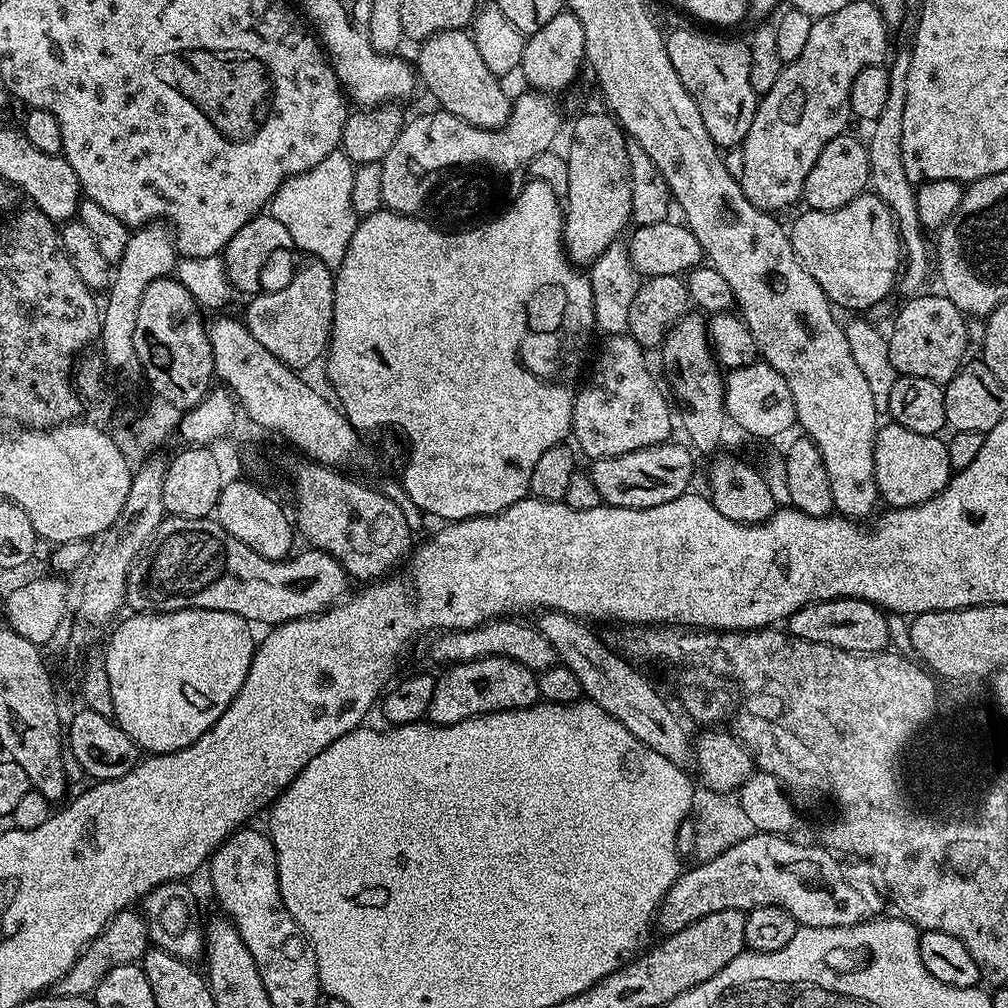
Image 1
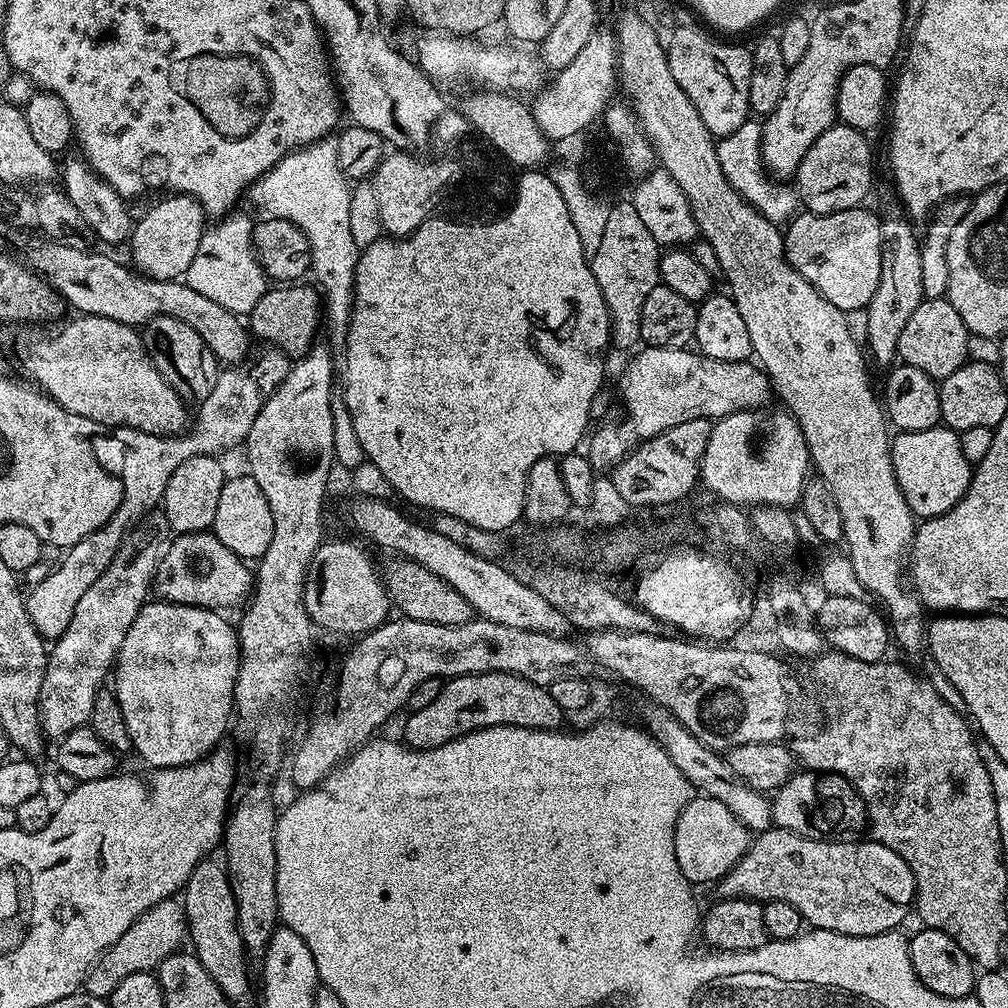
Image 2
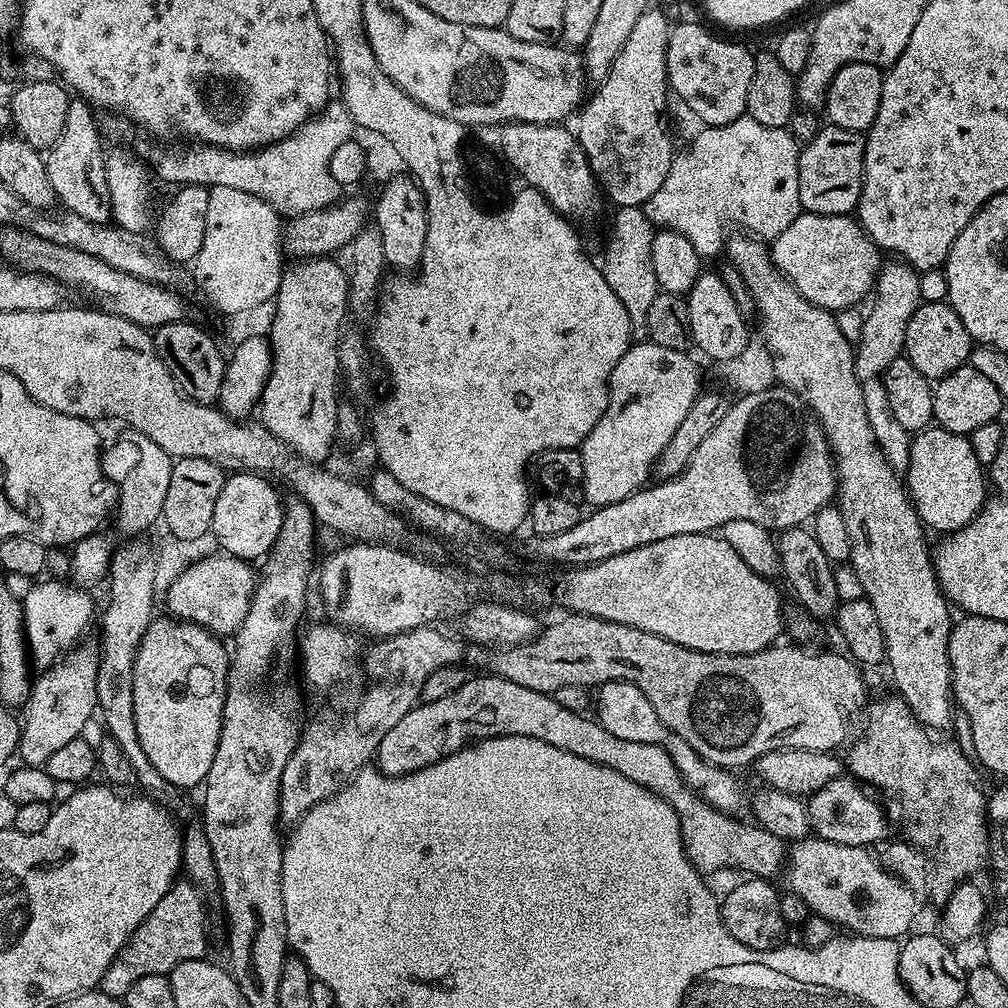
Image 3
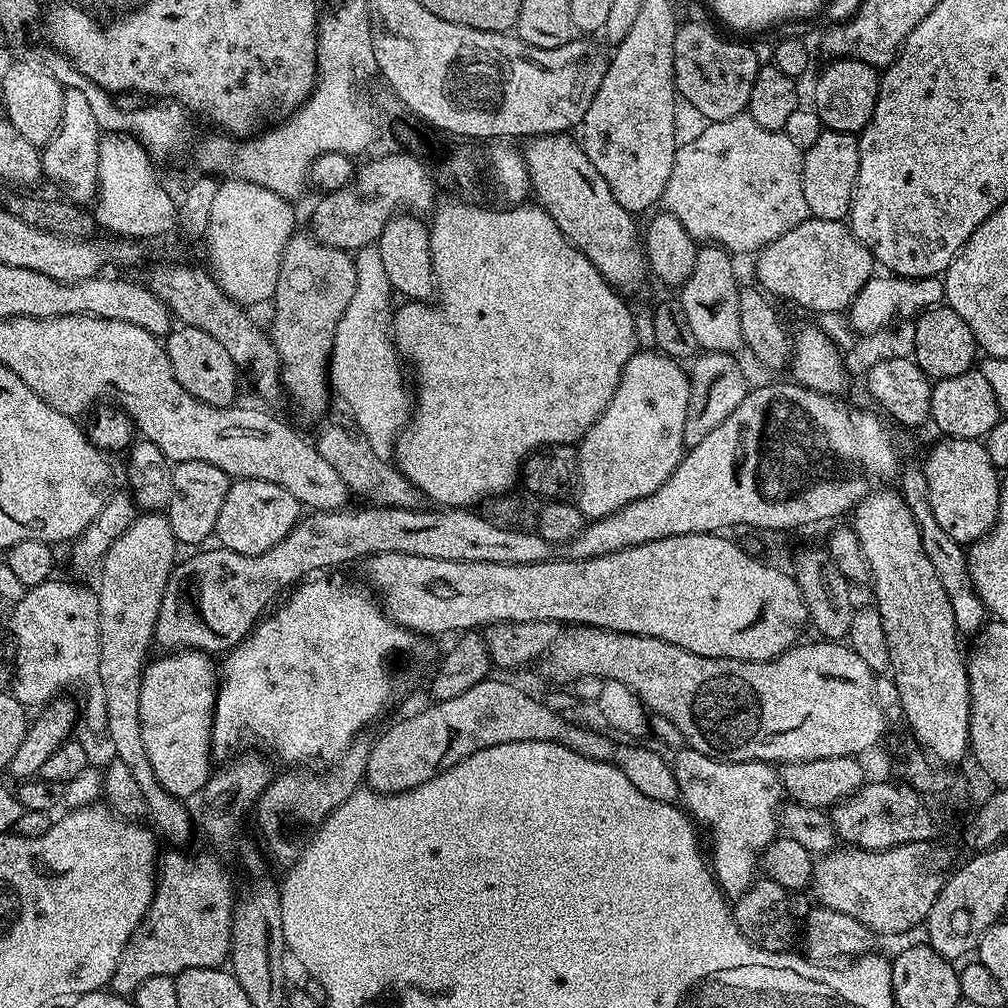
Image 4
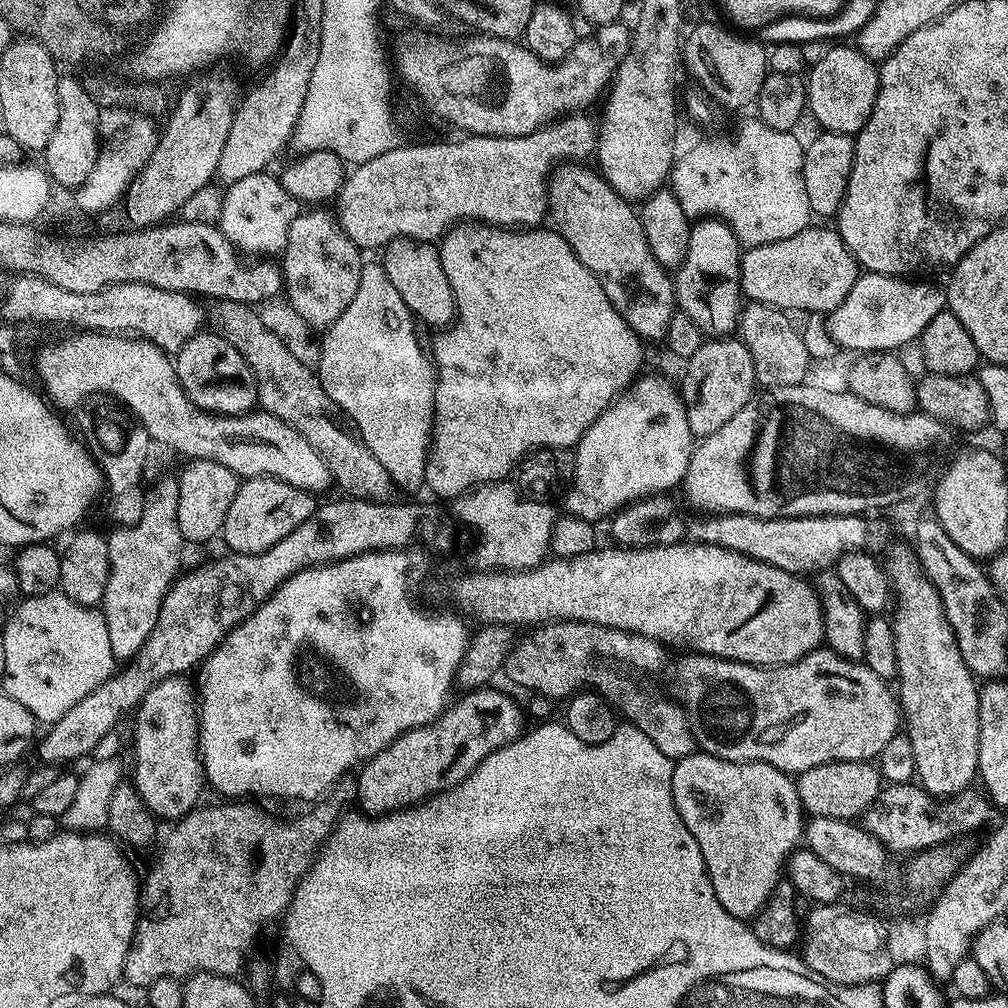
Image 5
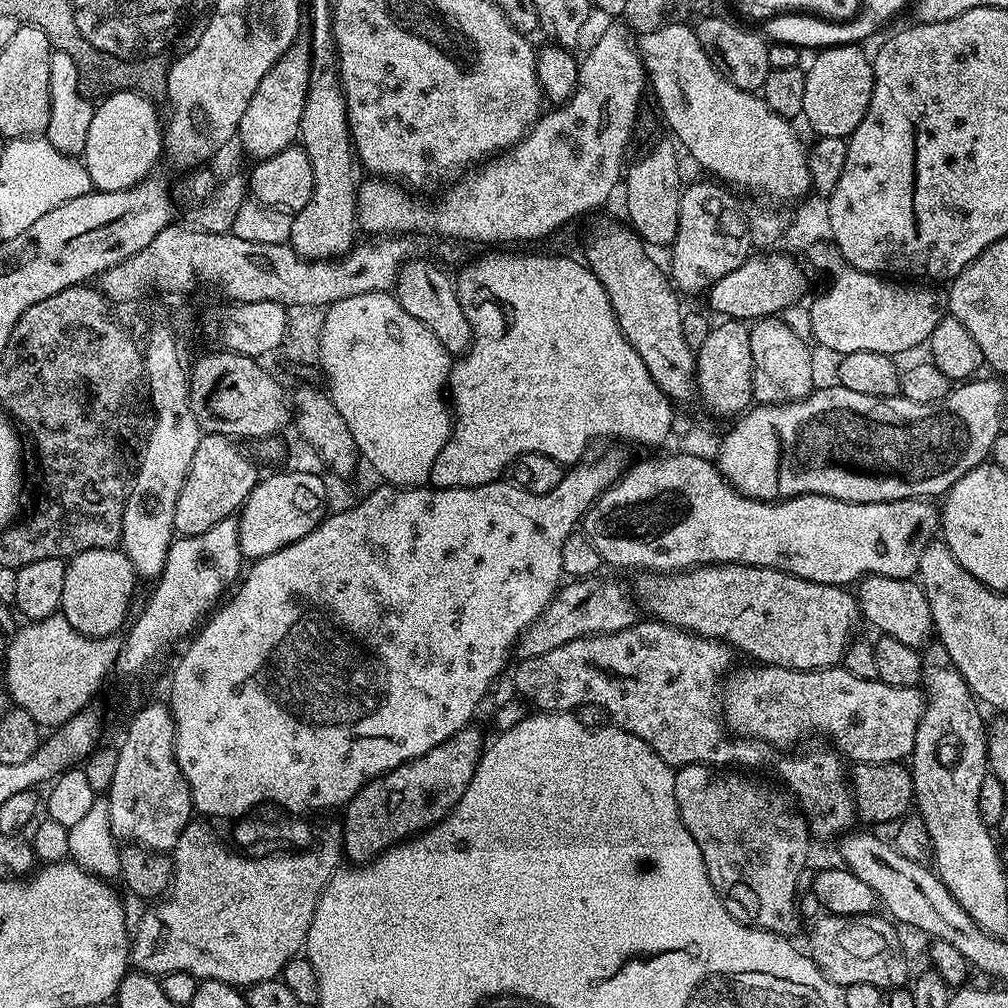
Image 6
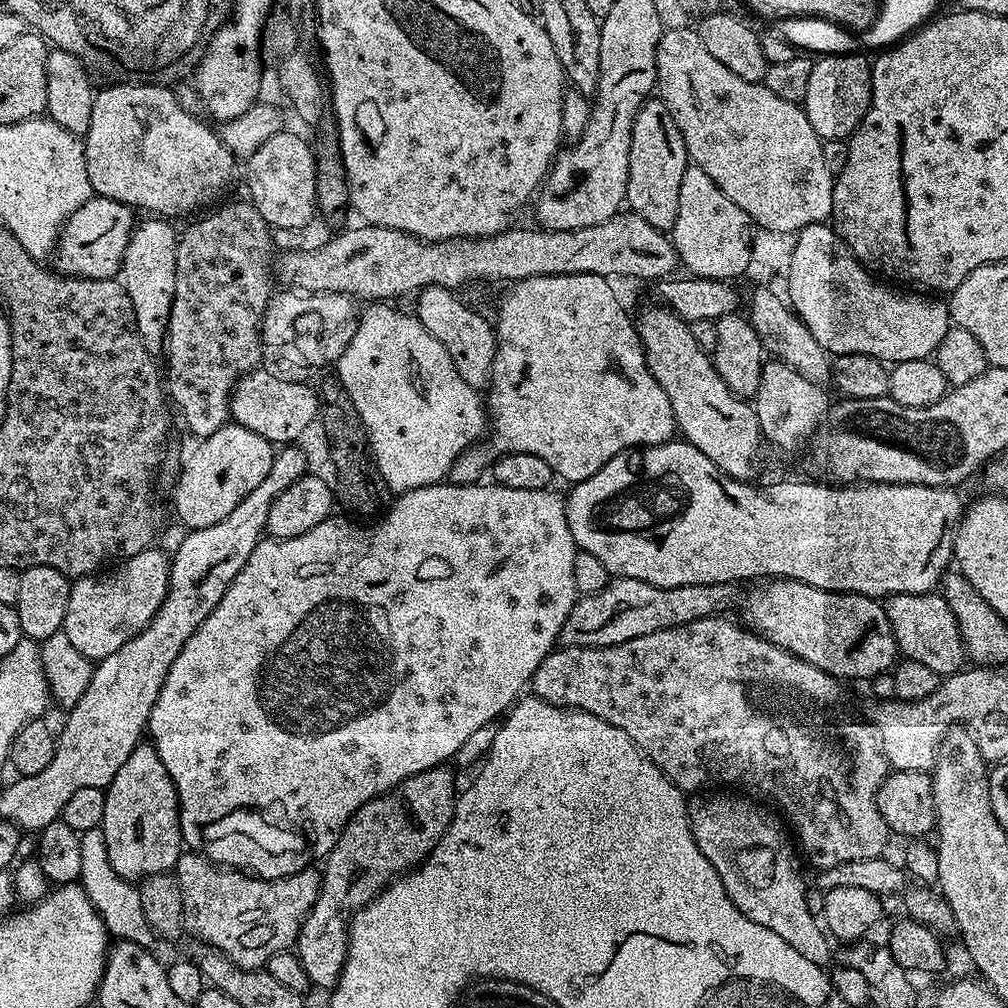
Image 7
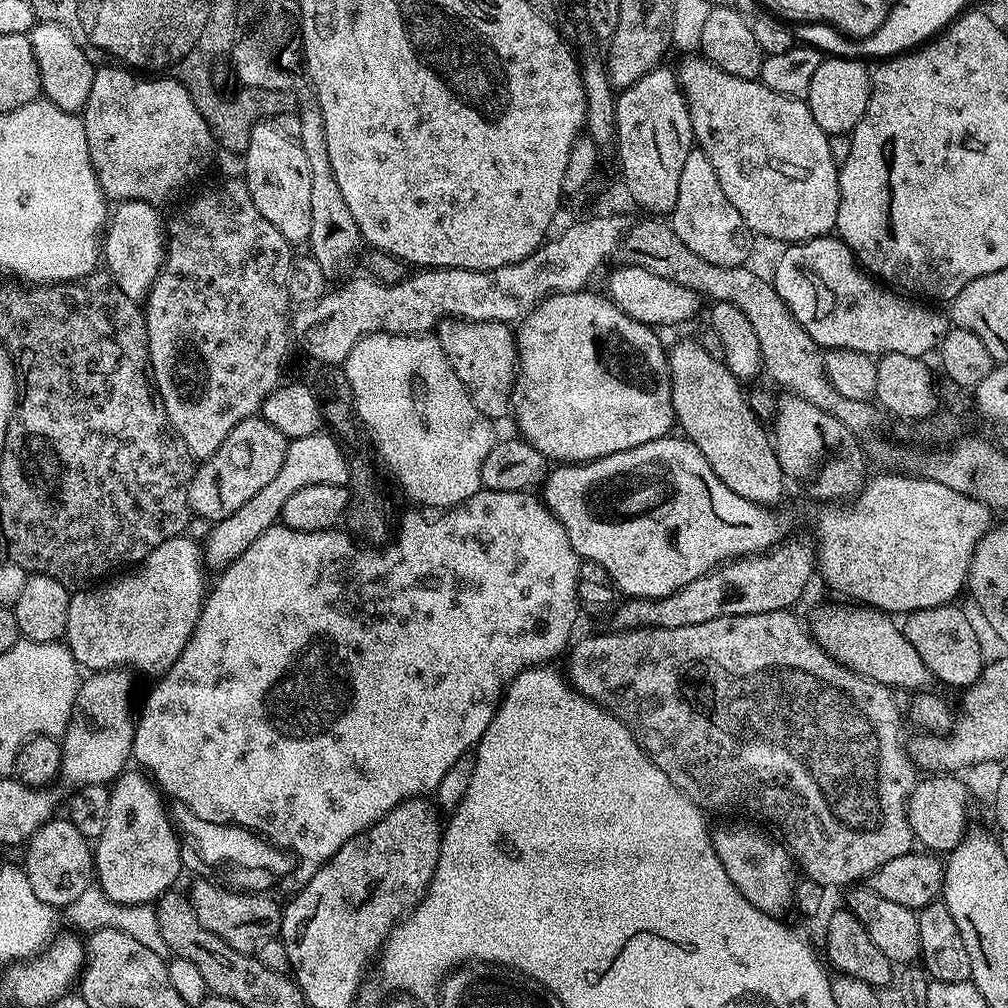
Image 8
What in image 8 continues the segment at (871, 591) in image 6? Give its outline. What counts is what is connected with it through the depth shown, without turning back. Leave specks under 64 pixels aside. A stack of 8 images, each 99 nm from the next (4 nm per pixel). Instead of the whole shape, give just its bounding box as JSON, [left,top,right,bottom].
[902,603,986,690]

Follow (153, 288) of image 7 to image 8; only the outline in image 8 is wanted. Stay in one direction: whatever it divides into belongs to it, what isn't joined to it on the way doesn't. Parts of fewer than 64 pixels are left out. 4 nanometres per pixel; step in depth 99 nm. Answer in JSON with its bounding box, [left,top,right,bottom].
[102,200,166,302]

